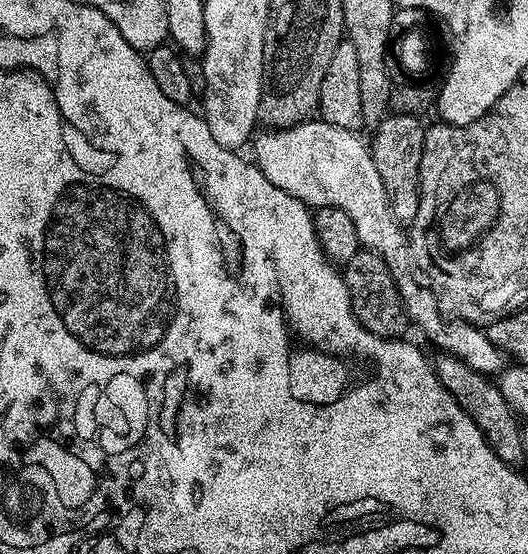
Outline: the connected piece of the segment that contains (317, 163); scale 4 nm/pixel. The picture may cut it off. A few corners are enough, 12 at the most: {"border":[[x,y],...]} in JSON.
{"border":[[321,119],[259,132],[252,157],[306,206],[340,207],[384,259],[409,324],[497,375],[506,354],[444,319],[367,142]]}

